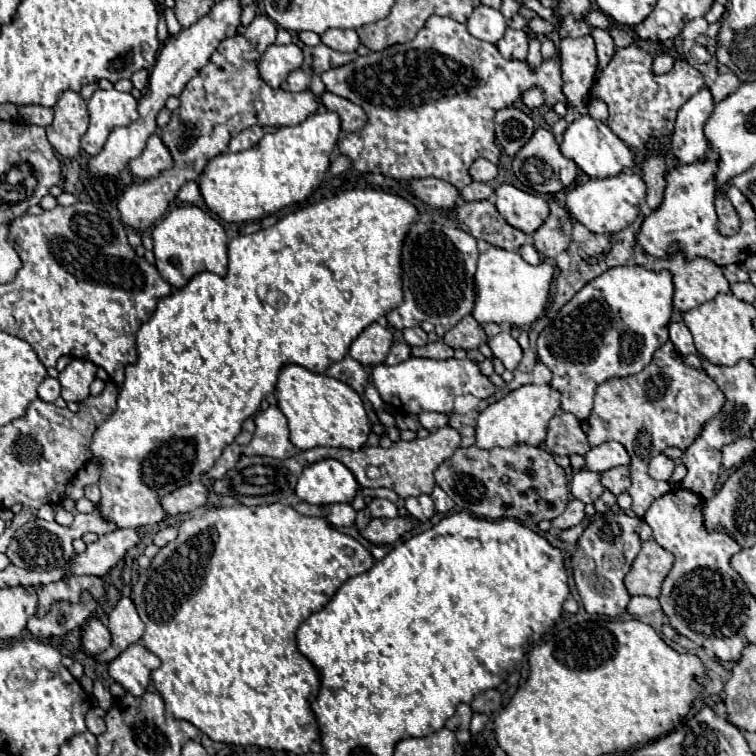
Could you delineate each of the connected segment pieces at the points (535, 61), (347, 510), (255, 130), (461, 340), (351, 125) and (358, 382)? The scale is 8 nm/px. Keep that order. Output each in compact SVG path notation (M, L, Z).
M532 37L530 39L530 49L528 49L528 63L532 65L532 67L538 67L540 63L542 63L542 53L540 53L540 39L538 37Z
M330 503L322 505L324 517L334 525L334 527L352 527L356 519L356 511L348 503Z
M254 125L254 127L248 127L244 131L240 131L232 141L230 141L230 151L244 151L244 149L250 149L252 145L256 145L260 139L262 139L262 127Z
M464 317L456 327L452 327L444 335L444 343L448 343L452 349L478 349L486 341L486 333L482 325L472 317Z
M326 91L320 97L320 101L328 111L336 111L340 115L342 129L348 131L348 133L350 131L360 131L368 121L368 117L366 117L366 113L364 113L364 109L360 105L356 105L356 103L344 99L344 97L338 97L338 95L330 93L330 91Z
M346 355L342 361L334 363L328 371L326 371L328 377L334 377L338 381L344 381L346 385L350 385L354 391L358 391L360 395L364 395L364 389L366 389L366 383L368 383L368 375L364 371L364 367L354 361L350 355Z

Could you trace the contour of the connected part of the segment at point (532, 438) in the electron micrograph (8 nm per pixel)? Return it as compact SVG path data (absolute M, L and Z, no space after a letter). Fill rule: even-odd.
M522 385L510 391L506 397L490 403L476 421L476 445L480 449L492 447L512 447L514 443L542 445L548 421L560 411L560 393L550 385Z

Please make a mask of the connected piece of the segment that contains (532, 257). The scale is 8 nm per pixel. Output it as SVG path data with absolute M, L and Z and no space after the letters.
M526 243L524 247L520 247L520 255L522 255L524 261L528 261L530 265L538 265L538 263L540 263L540 255L538 255L538 251L534 249L532 243Z

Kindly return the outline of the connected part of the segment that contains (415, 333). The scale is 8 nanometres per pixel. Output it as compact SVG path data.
M412 327L412 329L404 329L404 339L406 343L410 343L412 347L422 347L428 343L426 333L420 327Z

